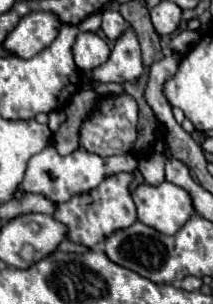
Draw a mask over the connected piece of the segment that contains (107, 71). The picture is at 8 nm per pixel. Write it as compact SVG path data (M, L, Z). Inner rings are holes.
M129 29L117 39L109 59L93 71L93 77L101 83L125 83L137 79L141 73L143 63L139 41L135 31Z

